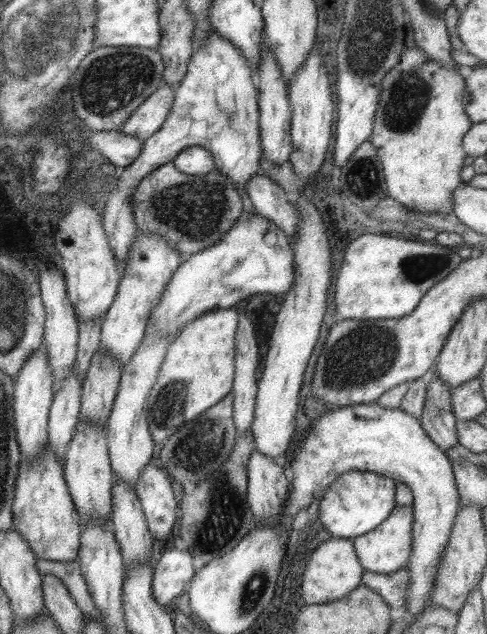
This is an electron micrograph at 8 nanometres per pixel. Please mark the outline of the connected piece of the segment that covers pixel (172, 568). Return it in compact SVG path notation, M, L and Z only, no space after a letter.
M174 546L159 550L153 567L152 595L157 604L163 607L188 590L196 573L192 554L188 550L181 552Z

